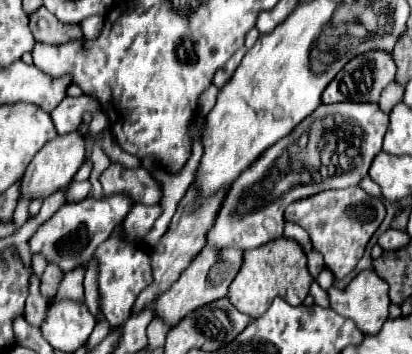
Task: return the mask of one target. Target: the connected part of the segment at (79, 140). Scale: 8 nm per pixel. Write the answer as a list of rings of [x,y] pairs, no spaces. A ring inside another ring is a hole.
[[[71,131],[65,135],[57,135],[55,139],[47,141],[43,145],[43,149],[33,157],[33,161],[29,163],[23,181],[21,181],[21,195],[33,199],[33,197],[49,197],[53,191],[65,187],[67,183],[71,183],[73,175],[79,171],[79,167],[85,161],[85,139],[79,131]]]

